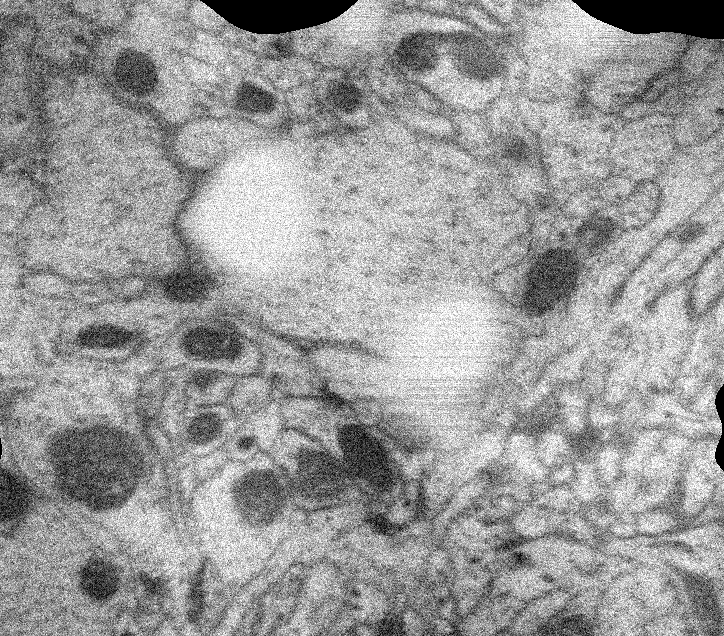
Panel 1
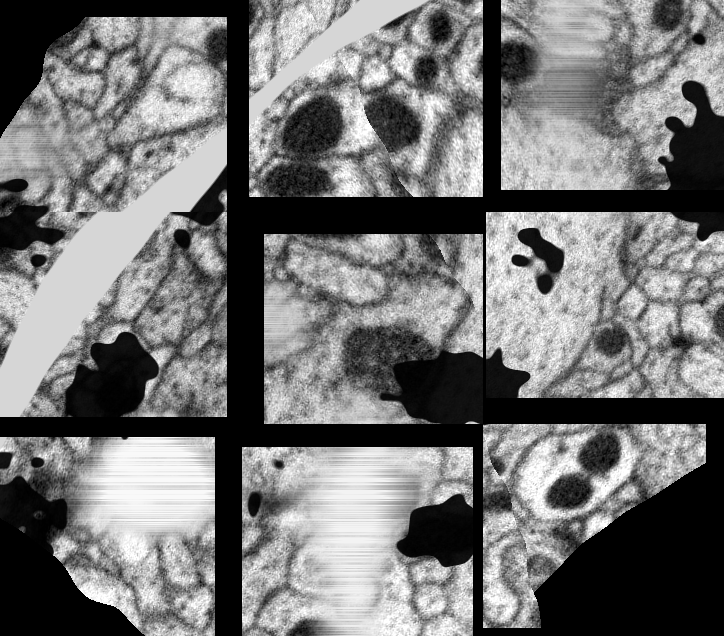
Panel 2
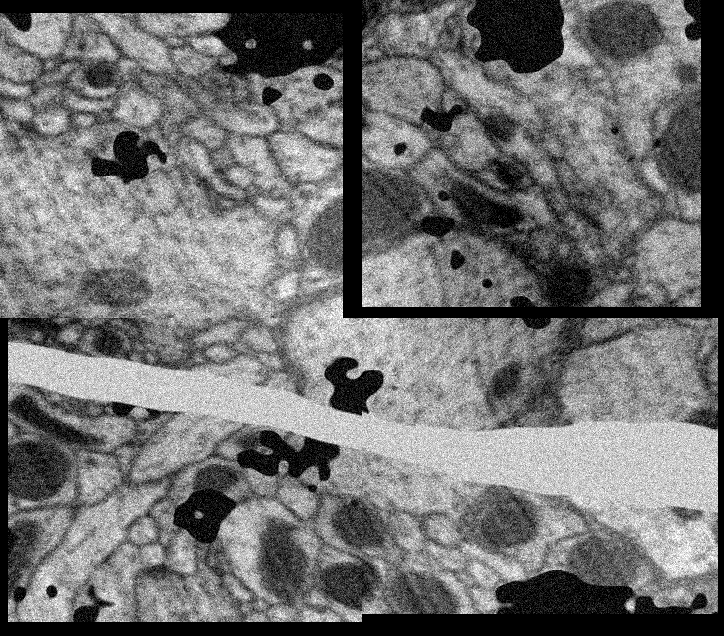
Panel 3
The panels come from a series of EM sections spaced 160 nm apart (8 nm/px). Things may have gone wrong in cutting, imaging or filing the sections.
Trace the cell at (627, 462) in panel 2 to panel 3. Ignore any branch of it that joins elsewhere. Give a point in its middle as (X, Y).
(271, 550)

